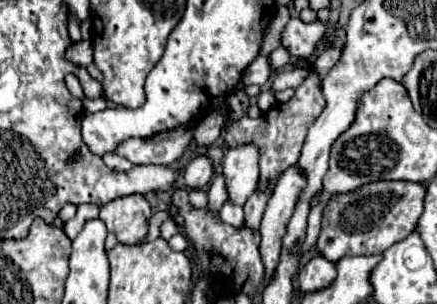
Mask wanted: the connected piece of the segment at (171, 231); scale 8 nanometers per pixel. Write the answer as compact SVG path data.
M169 219L169 221L165 221L165 223L161 225L161 237L163 237L163 239L171 239L173 235L177 235L177 233L181 233L181 231L183 231L183 225L177 223L175 219Z

